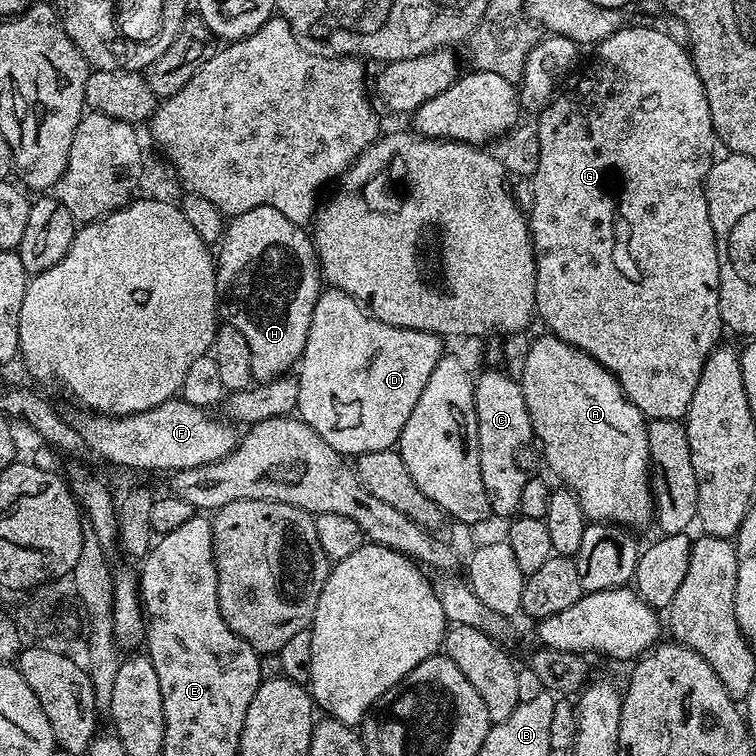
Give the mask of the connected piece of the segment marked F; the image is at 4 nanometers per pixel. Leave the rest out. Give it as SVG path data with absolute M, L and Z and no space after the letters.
M182 398L167 400L150 410L142 410L129 416L105 416L91 410L80 410L76 417L71 417L70 423L74 430L78 430L78 434L82 434L82 442L89 453L92 451L98 459L105 460L108 464L117 464L120 468L137 468L140 472L171 474L178 470L218 462L236 449L238 439L238 428L235 423L224 418L215 420L205 409L190 406L190 402Z

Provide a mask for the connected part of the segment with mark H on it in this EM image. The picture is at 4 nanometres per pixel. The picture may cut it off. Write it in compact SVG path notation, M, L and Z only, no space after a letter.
M258 206L227 221L215 261L218 312L227 324L246 337L246 343L250 346L253 381L273 380L291 373L304 352L310 318L322 291L320 262L316 258L311 235L301 225L290 222L286 214L270 206Z

